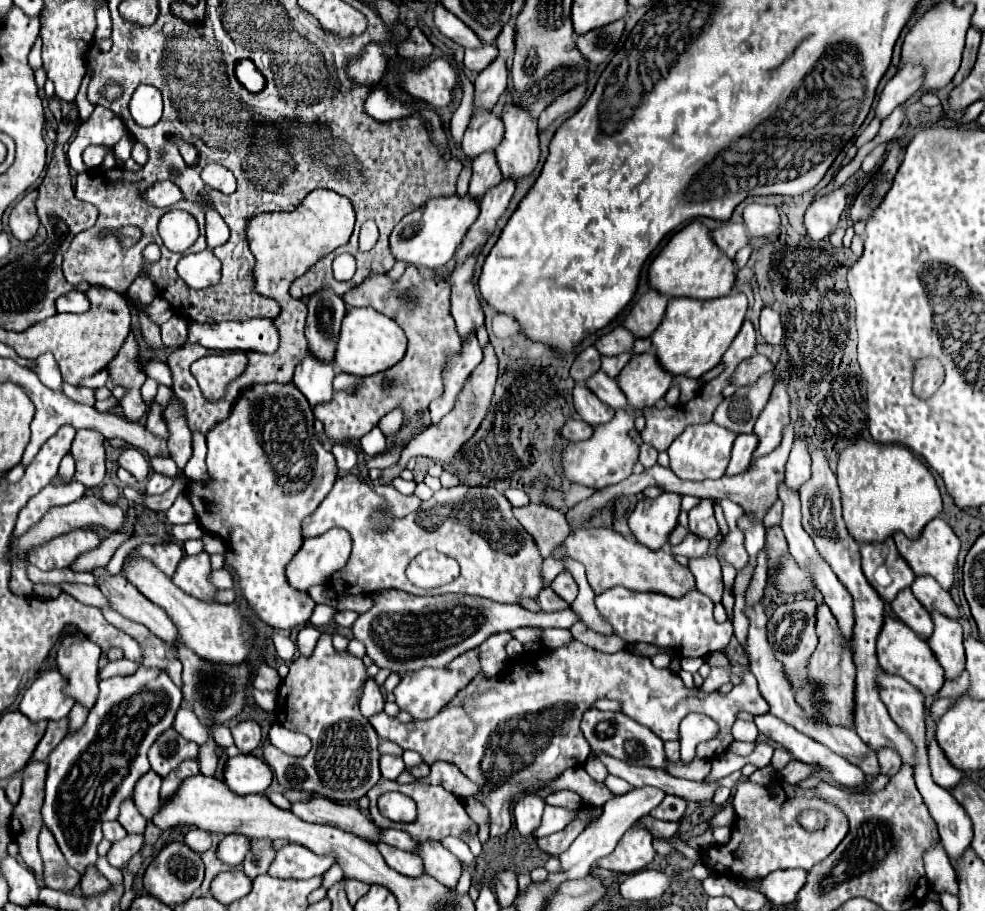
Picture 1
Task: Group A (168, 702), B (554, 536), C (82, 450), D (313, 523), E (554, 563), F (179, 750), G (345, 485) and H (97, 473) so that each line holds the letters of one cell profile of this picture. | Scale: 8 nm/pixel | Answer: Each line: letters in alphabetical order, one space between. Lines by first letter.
A
B
C H
D G
E
F

